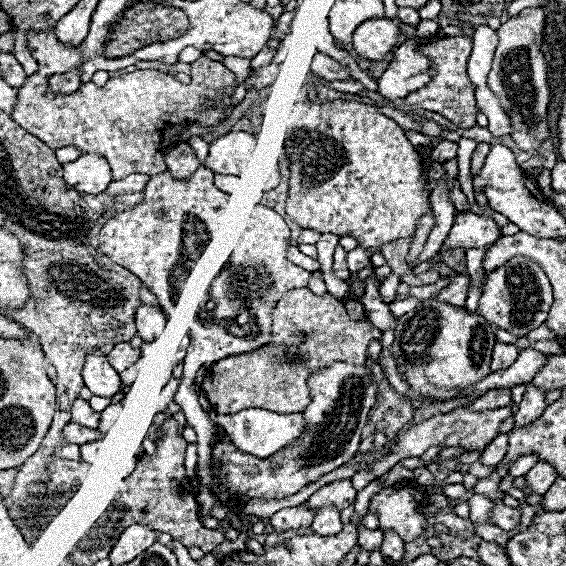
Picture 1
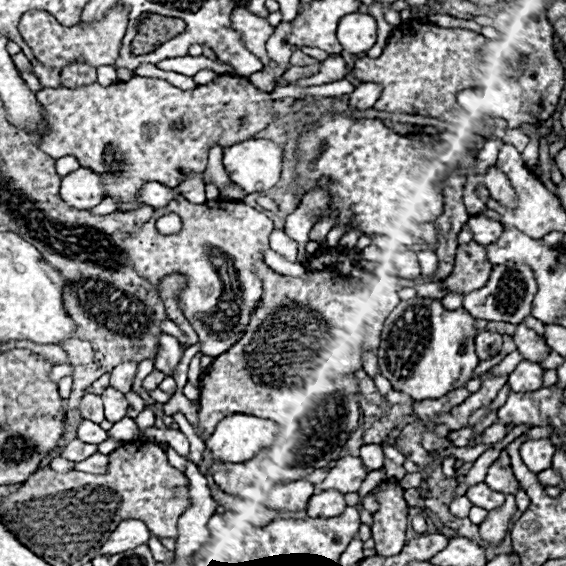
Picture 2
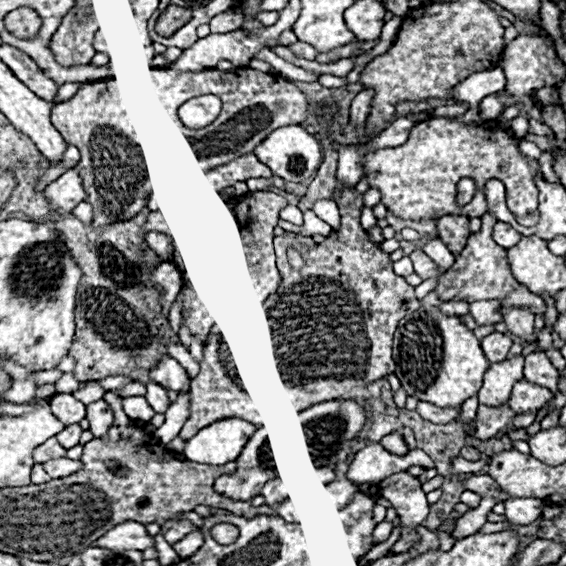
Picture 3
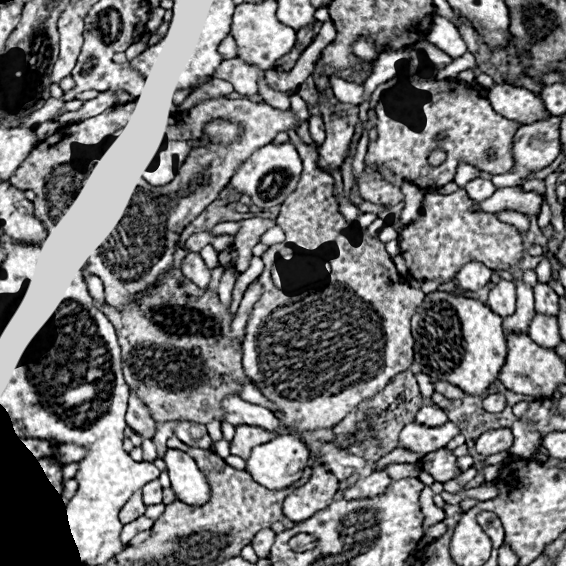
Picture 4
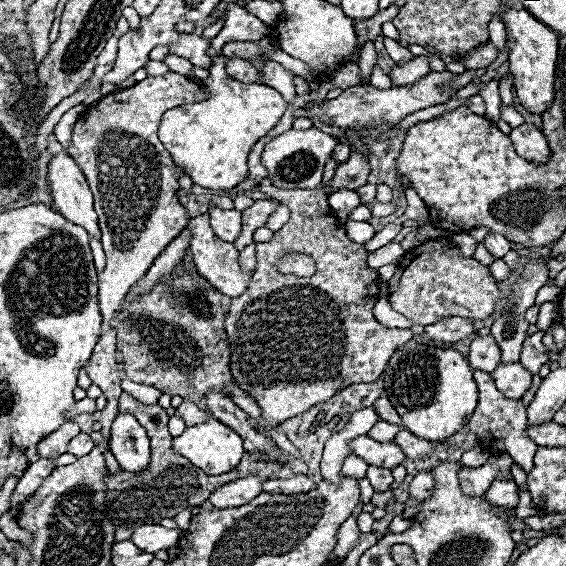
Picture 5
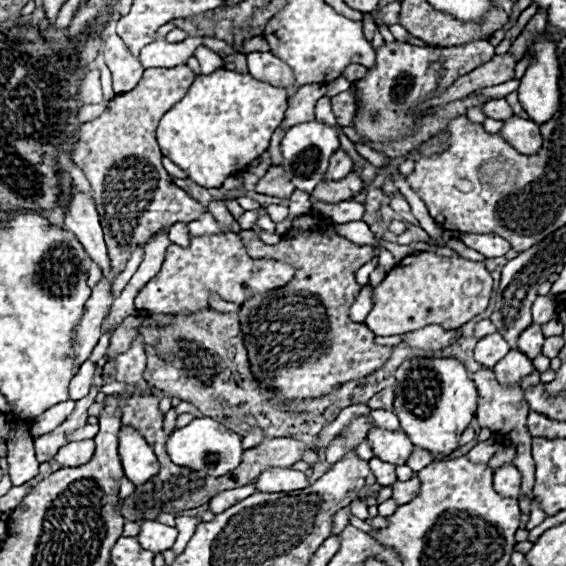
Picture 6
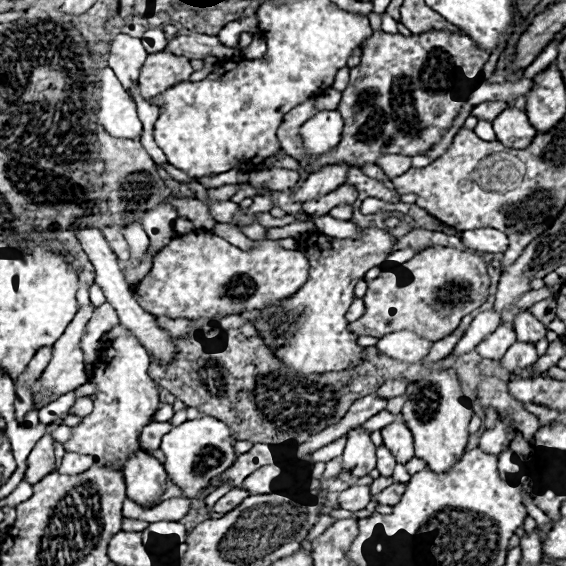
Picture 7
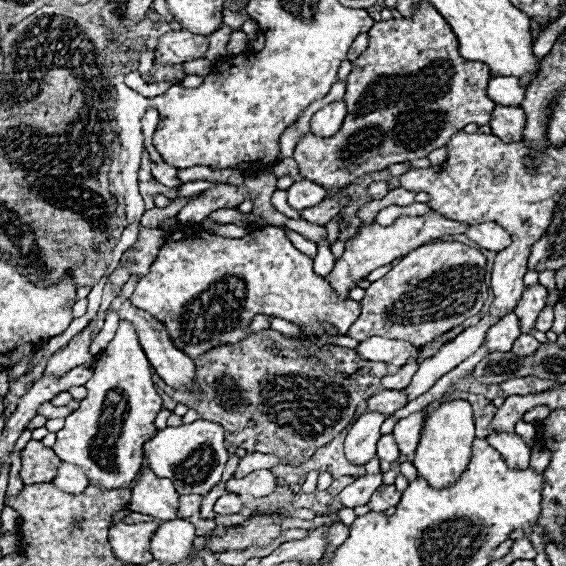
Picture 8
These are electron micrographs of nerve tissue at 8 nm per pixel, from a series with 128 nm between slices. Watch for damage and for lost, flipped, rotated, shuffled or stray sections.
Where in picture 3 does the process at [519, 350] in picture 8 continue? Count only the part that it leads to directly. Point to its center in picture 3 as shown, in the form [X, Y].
[527, 397]

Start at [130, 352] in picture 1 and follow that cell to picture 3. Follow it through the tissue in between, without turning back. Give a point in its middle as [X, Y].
[92, 393]

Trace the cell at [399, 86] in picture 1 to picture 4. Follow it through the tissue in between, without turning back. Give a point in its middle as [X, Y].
[317, 126]

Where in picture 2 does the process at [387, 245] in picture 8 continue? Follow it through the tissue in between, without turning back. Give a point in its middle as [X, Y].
[309, 335]

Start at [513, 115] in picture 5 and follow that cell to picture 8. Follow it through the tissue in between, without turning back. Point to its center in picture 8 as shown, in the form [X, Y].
[411, 92]

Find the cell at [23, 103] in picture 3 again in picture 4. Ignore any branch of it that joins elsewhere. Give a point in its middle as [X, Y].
[15, 213]

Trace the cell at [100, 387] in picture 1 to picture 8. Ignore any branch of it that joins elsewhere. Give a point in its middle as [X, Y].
[157, 497]

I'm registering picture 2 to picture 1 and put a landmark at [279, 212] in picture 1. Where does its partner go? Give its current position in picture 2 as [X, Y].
[267, 212]

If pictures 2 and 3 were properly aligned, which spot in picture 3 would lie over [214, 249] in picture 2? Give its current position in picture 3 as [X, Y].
[247, 234]

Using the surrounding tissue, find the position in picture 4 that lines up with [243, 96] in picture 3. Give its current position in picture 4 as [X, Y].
[199, 132]

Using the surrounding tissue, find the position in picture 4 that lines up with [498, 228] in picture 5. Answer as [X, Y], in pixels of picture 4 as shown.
[481, 175]

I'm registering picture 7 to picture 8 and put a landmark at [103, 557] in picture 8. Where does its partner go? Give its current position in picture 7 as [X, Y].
[103, 557]

